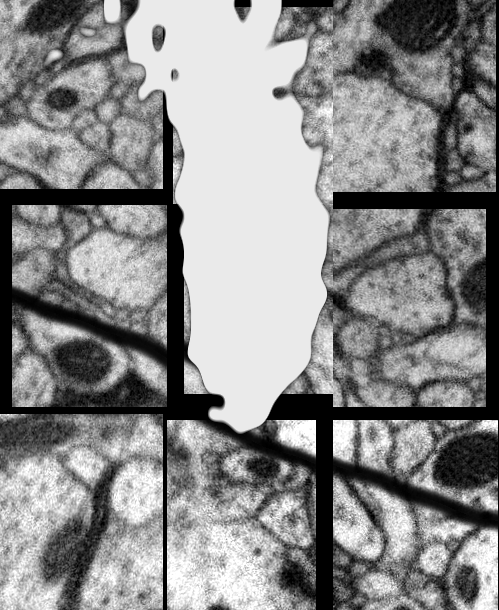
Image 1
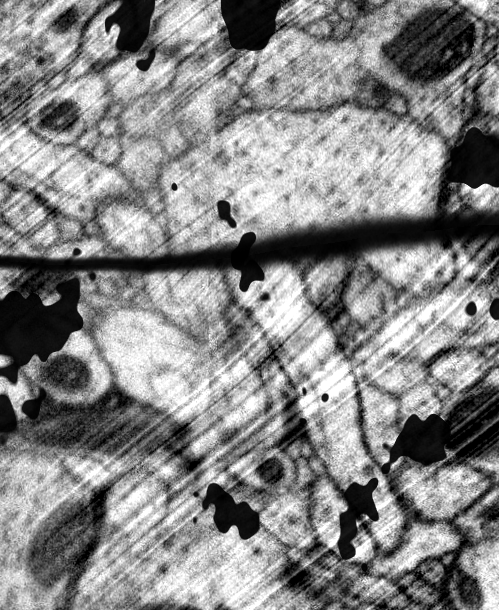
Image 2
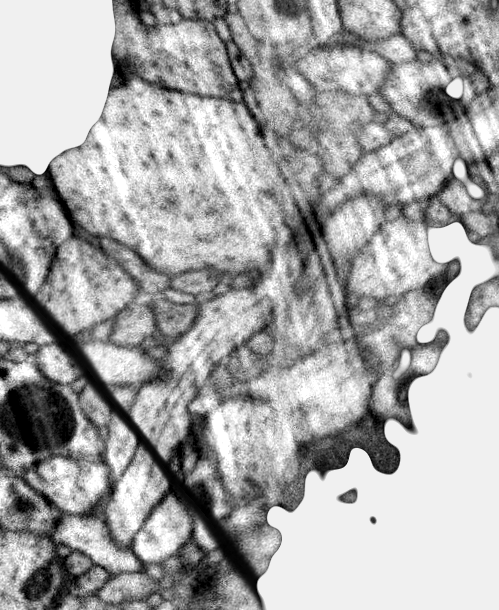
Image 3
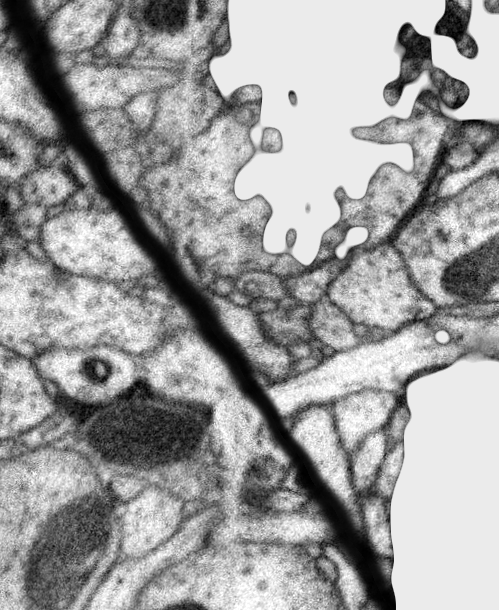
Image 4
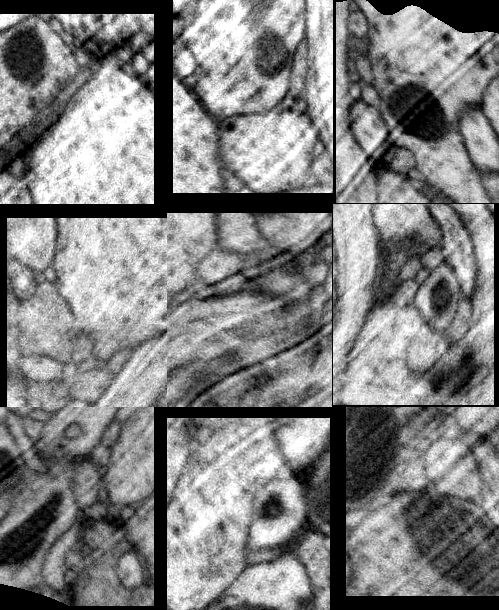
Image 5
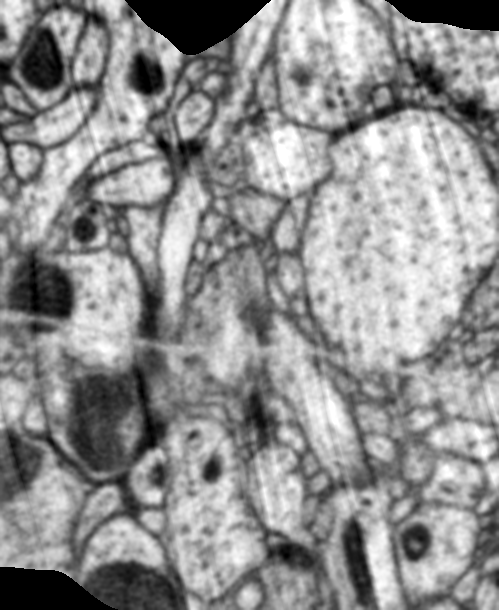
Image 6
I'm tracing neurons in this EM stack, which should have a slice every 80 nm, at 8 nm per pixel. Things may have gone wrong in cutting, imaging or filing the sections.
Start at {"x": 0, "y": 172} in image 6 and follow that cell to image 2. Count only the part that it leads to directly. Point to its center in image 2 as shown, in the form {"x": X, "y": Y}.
{"x": 424, "y": 540}

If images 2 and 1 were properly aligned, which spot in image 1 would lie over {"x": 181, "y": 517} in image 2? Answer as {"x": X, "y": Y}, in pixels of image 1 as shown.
{"x": 175, "y": 518}

